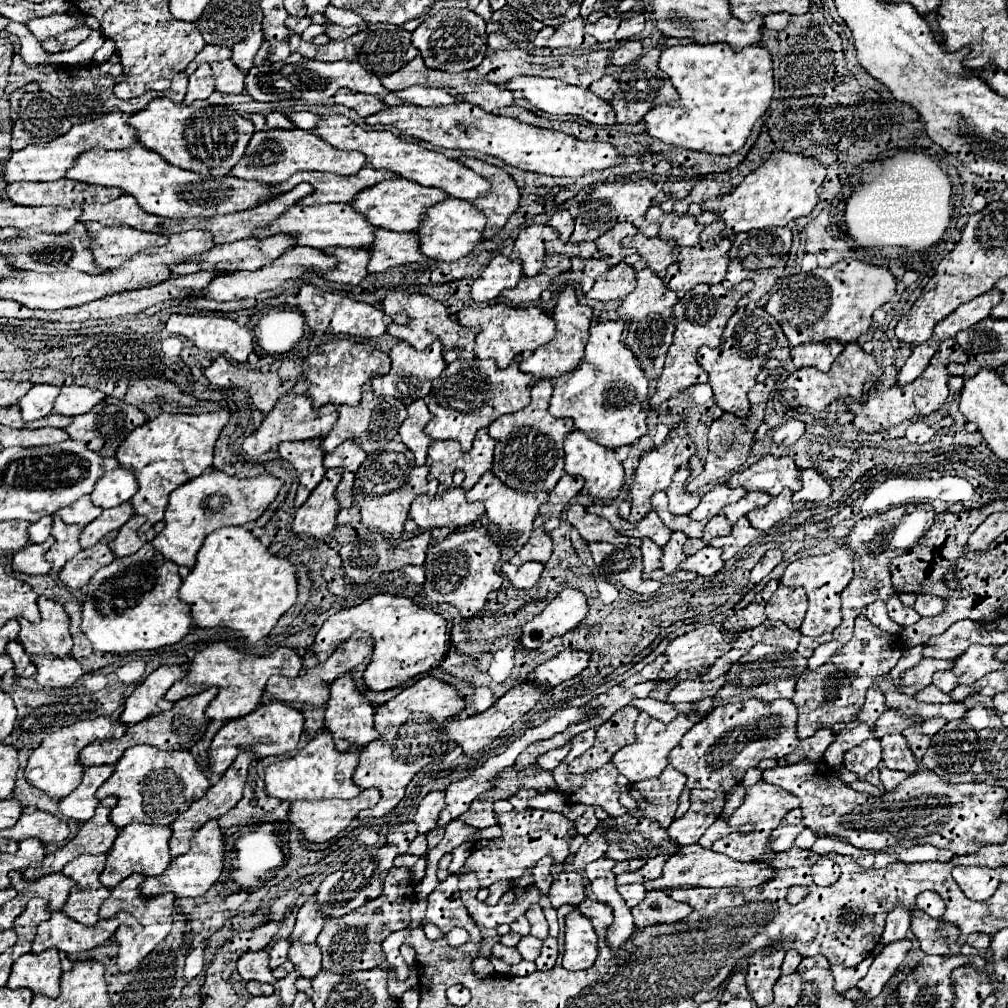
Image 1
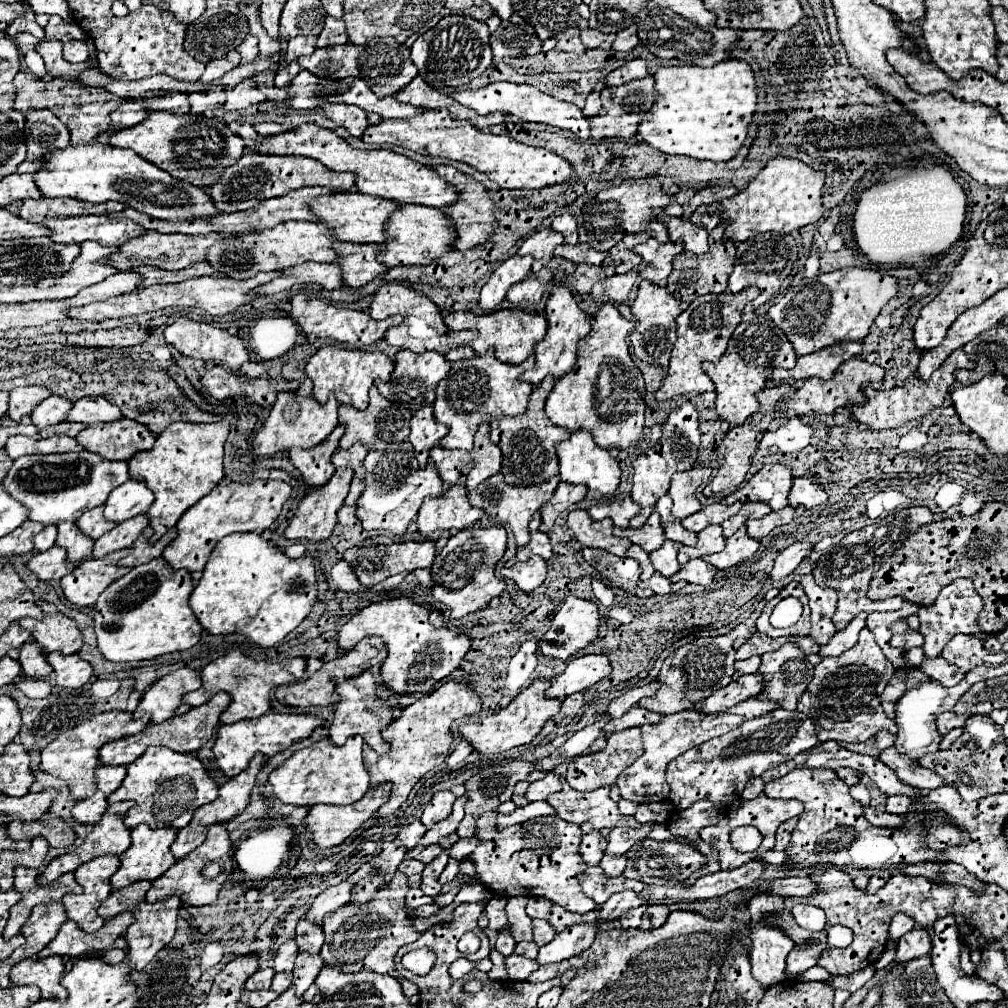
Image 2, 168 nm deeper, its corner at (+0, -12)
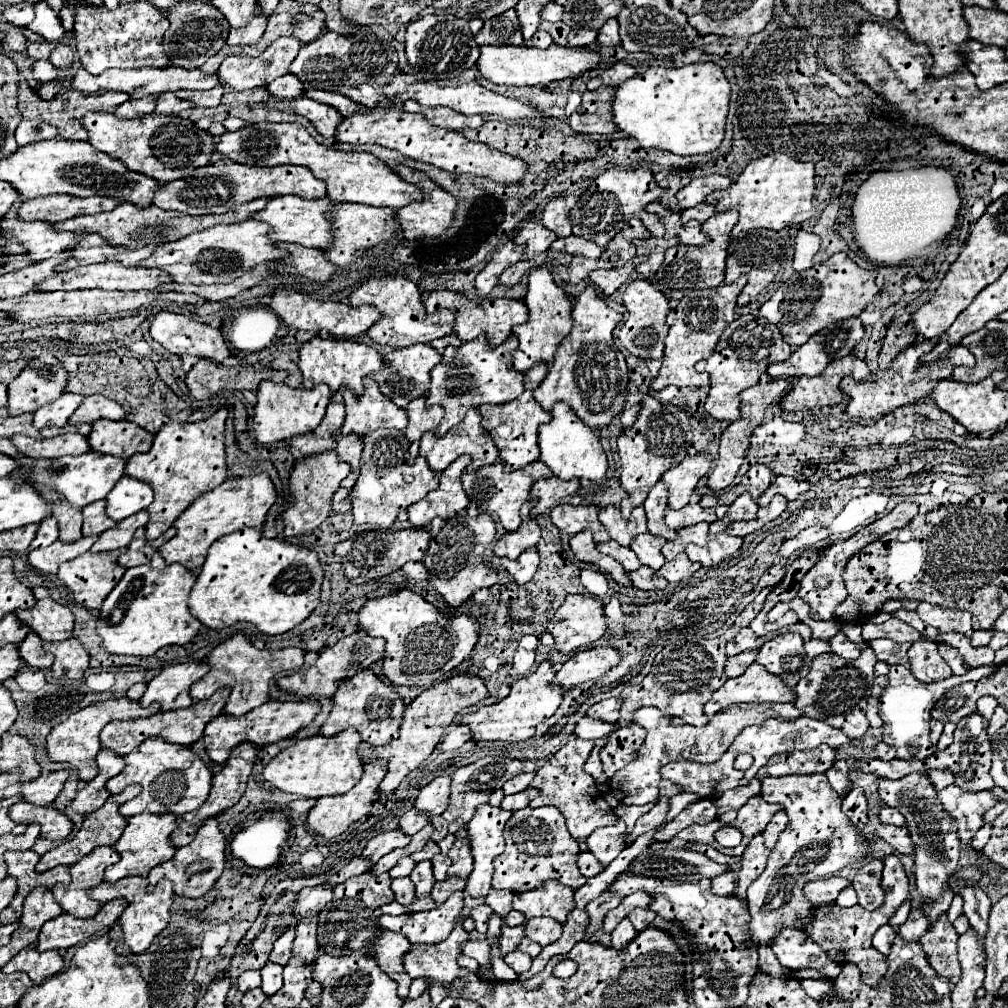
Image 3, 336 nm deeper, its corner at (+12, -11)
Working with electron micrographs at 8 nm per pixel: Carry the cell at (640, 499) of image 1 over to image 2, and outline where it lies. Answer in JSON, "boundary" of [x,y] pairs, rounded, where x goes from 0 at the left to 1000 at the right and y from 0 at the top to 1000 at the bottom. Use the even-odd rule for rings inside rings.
{"boundary":[[[680,399],[676,401],[674,405],[666,407],[666,411],[662,413],[662,417],[658,419],[658,433],[656,437],[648,442],[648,444],[642,444],[638,450],[634,450],[630,456],[628,456],[628,464],[630,464],[630,470],[628,470],[628,484],[626,484],[626,494],[636,502],[634,510],[624,518],[626,524],[636,524],[642,516],[642,512],[650,506],[650,500],[652,496],[662,490],[664,486],[664,480],[666,480],[666,472],[670,468],[678,468],[678,466],[684,466],[689,462],[689,456],[691,456],[691,446],[693,446],[693,419],[691,419],[691,407]]]}

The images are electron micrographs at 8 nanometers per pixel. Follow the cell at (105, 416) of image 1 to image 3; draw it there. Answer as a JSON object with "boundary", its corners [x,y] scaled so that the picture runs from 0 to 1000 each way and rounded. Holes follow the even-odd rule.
{"boundary":[[[94,418],[86,438],[92,447],[128,455],[134,449],[146,449],[152,432],[130,418]]]}

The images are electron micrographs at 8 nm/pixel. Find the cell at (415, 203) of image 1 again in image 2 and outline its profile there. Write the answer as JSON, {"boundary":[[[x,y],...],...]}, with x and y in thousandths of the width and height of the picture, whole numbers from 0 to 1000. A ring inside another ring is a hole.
{"boundary":[[[334,190],[326,194],[318,194],[314,198],[307,198],[307,206],[311,206],[314,220],[330,226],[330,234],[336,240],[352,240],[352,242],[376,242],[382,238],[382,218],[396,206],[390,198],[378,198],[372,194],[356,192],[356,190]]]}

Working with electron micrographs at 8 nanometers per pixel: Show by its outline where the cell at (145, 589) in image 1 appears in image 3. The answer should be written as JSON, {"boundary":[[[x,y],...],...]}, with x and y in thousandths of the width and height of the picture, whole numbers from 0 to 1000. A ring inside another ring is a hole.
{"boundary":[[[154,549],[148,559],[126,564],[122,574],[102,594],[98,606],[96,630],[100,632],[102,644],[112,650],[148,652],[160,642],[188,638],[199,622],[186,604],[191,578],[193,570],[188,564],[178,559],[162,559],[158,549]],[[136,578],[140,578],[140,582],[136,582]]]}

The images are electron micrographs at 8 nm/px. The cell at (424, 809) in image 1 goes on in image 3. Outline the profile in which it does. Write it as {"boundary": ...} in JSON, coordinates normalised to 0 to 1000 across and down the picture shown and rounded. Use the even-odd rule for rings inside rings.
{"boundary":[[[447,771],[430,773],[424,781],[416,785],[412,803],[420,805],[426,813],[432,809],[438,809],[445,797],[445,779],[447,779]]]}

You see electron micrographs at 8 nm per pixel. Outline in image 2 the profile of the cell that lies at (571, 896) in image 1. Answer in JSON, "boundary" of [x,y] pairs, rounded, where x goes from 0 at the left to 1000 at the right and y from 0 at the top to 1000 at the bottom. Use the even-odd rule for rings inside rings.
{"boundary":[[[481,806],[473,813],[471,829],[475,829],[477,837],[465,851],[473,861],[473,869],[487,885],[495,889],[539,889],[572,907],[590,903],[592,897],[578,887],[574,877],[574,867],[582,859],[574,847],[578,827],[572,817],[561,815],[555,810],[539,810],[495,823],[491,806]]]}

